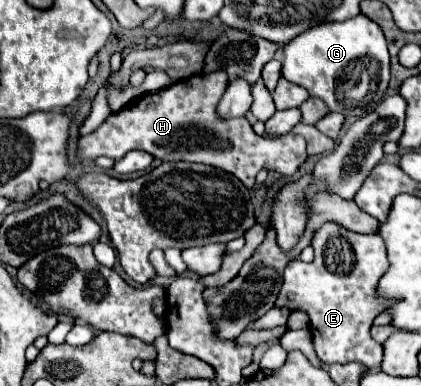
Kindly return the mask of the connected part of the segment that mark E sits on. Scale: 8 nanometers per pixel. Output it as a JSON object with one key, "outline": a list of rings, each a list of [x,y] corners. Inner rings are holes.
{"outline":[[[326,222],[320,226],[314,236],[314,262],[294,262],[284,270],[284,286],[280,290],[280,298],[276,306],[290,308],[290,310],[304,310],[310,316],[310,330],[316,342],[314,350],[316,356],[326,364],[348,364],[360,362],[368,368],[378,368],[382,362],[382,344],[372,340],[370,328],[378,314],[384,312],[386,304],[380,300],[378,282],[388,270],[386,246],[378,234],[356,234],[346,230],[336,222]],[[330,240],[330,260],[336,260],[336,266],[328,270],[326,266],[326,250]]]}

